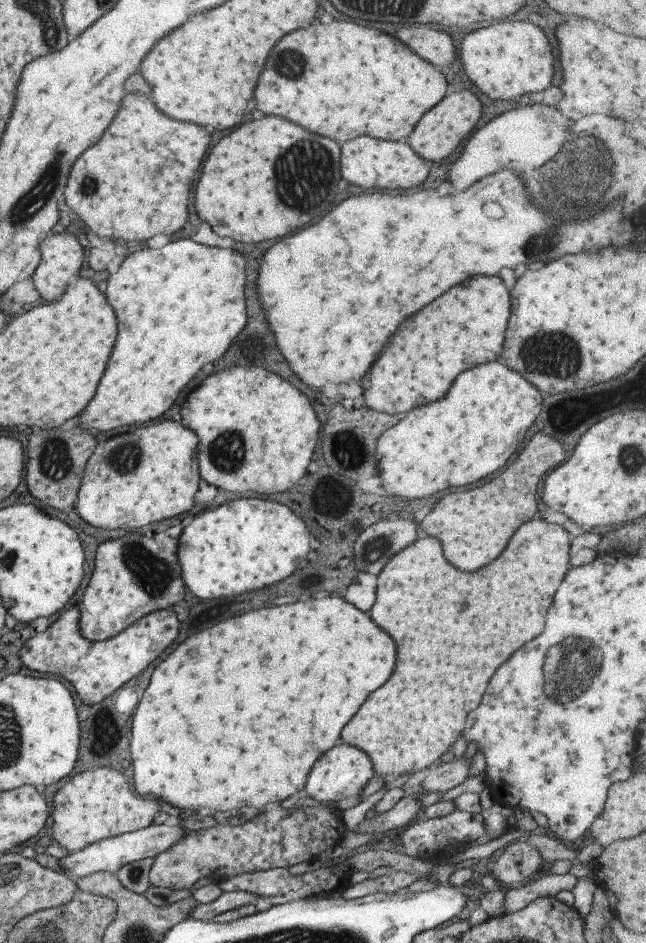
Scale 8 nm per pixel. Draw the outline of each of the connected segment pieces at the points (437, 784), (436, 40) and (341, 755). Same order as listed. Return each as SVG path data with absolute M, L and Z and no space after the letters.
M462 756L445 764L431 768L420 782L420 790L425 793L442 792L455 788L463 782L468 773L469 762L464 761Z
M405 26L397 30L397 38L438 70L442 66L448 66L455 58L455 48L451 39L443 32L425 26Z
M337 742L329 752L325 752L325 756L317 758L317 764L313 764L311 772L307 775L302 795L309 796L317 802L335 803L343 798L359 795L373 775L375 774L372 760L369 760L362 750Z

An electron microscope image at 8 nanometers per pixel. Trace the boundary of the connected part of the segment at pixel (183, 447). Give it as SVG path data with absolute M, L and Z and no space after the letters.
M157 420L147 426L137 426L127 434L96 442L93 454L85 463L74 507L81 520L97 528L141 528L187 512L193 506L197 484L197 438L177 422Z

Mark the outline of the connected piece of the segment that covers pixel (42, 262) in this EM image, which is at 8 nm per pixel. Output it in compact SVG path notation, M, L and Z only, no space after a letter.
M51 233L38 248L39 260L31 280L45 302L56 301L74 278L78 277L83 250L71 234Z

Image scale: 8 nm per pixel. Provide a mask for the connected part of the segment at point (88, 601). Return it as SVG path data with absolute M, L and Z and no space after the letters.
M173 526L153 534L153 540L151 536L125 534L97 546L89 582L81 594L81 601L75 606L78 631L85 640L95 642L111 638L138 618L157 609L167 609L181 600L185 587L179 578L175 550L179 532L181 528Z

